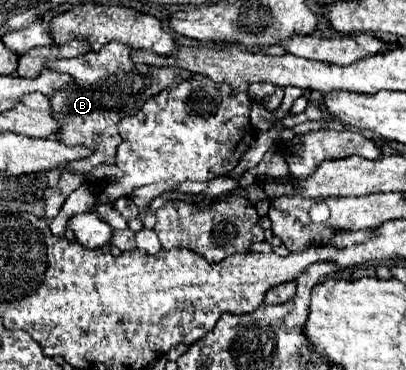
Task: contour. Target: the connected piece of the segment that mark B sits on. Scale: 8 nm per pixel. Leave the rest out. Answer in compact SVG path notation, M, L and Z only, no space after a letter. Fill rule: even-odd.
M121 41L107 43L101 51L91 51L87 55L75 59L57 59L51 61L53 71L69 73L75 83L57 91L51 99L53 115L61 123L61 137L65 145L85 145L93 147L95 153L87 159L69 163L63 171L69 173L91 173L97 165L115 163L115 149L121 143L121 137L113 137L113 129L117 123L137 113L149 97L161 93L167 87L167 67L151 67L143 63L131 61L131 47Z

